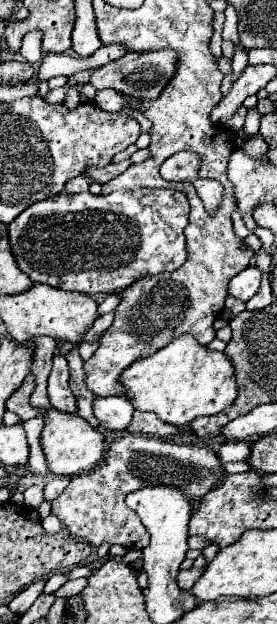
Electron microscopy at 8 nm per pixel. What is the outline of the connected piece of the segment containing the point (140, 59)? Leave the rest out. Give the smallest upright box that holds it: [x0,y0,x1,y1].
[89,50,175,98]

